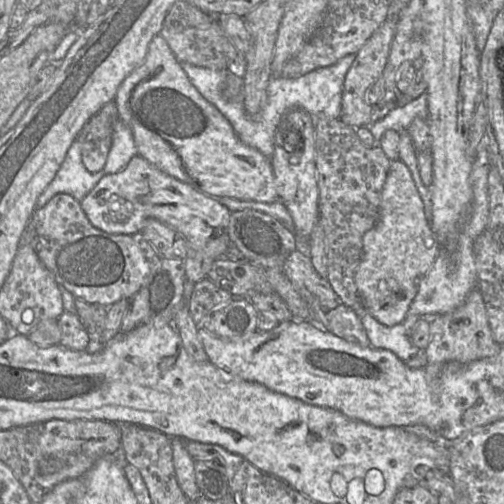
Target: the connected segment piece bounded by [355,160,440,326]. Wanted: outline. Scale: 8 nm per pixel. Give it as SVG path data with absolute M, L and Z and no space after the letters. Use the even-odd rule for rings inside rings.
M400 160L391 162L381 193L379 218L375 226L364 234L362 242L362 258L355 273L355 283L362 302L367 312L381 324L386 326L402 324L418 293L418 282L433 266L440 246L425 216L423 201L411 173Z

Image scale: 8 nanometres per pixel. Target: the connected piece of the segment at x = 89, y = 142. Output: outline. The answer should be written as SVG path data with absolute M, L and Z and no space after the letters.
M115 102L105 105L105 110L95 114L83 127L77 140L81 144L83 164L90 172L101 171L106 164L112 145L113 126L121 121Z

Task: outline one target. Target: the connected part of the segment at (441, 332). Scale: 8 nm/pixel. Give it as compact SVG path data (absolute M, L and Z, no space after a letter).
M478 287L468 294L458 308L427 318L430 319L430 341L424 350L427 365L443 365L451 361L467 364L492 357L502 347L493 339L483 297Z

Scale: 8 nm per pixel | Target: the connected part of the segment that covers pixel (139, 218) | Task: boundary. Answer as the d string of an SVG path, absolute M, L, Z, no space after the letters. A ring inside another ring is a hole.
M139 155L131 158L119 172L104 175L95 187L80 201L91 224L109 234L136 234L144 228L148 218L154 218L172 227L189 242L189 256L184 260L186 280L197 283L206 279L212 264L217 259L227 258L232 246L227 234L231 211L215 198L166 174Z

